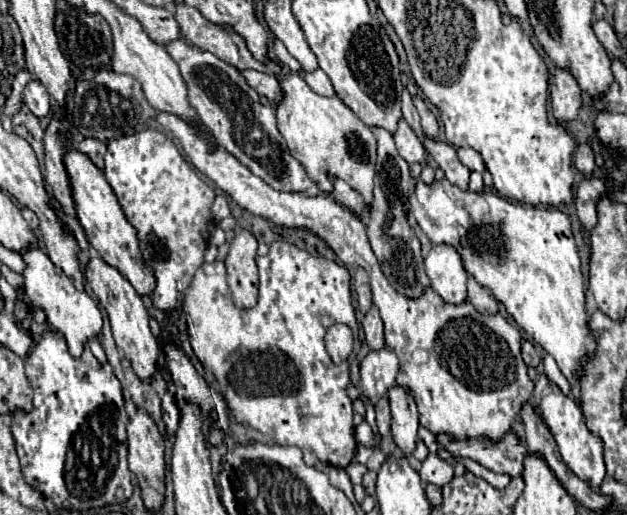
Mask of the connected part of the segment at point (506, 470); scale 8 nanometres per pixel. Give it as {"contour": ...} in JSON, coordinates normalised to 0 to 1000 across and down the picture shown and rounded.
{"contour":[[[810,839],[797,858],[778,858],[778,854],[737,854],[721,858],[718,847],[705,843],[699,847],[699,858],[721,882],[737,889],[753,889],[772,909],[791,917],[791,920],[810,920],[813,928],[833,924],[836,917],[836,893],[845,882],[836,858],[826,850],[826,843]]]}

